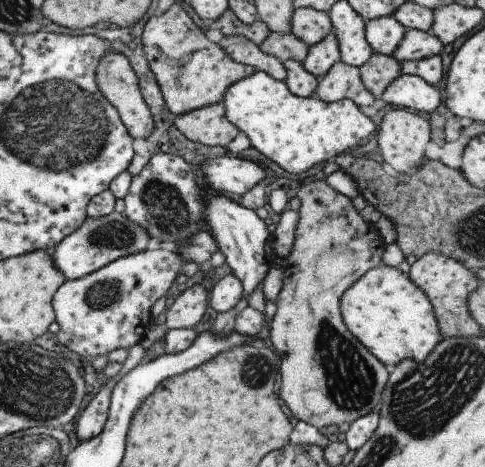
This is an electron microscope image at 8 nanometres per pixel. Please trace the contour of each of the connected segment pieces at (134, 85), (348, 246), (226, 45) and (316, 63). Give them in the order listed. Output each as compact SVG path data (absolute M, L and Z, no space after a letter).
M112 48L106 49L97 62L95 75L100 92L118 111L122 122L126 125L133 138L148 138L154 130L155 122L149 106L144 102L137 76L127 56Z
M311 178L300 184L297 192L299 198L298 222L294 233L294 242L290 254L283 260L283 287L281 288L279 299L276 299L276 314L270 322L270 340L275 348L276 354L280 360L280 398L286 402L286 407L290 409L294 416L294 420L304 421L317 429L323 426L340 425L347 420L355 420L364 416L366 413L378 411L381 402L381 394L385 389L389 379L390 368L382 364L351 332L344 322L341 313L341 298L344 292L347 291L351 284L354 284L365 272L384 264L383 254L385 251L386 242L384 242L379 234L374 223L367 223L362 219L360 211L358 211L351 199L344 194L330 187L325 181L325 178Z
M226 35L218 44L237 63L253 66L256 71L264 71L279 81L287 77L284 63L278 57L262 52L250 39L240 35Z
M332 30L320 42L309 47L301 63L312 76L319 78L340 60L337 36Z

